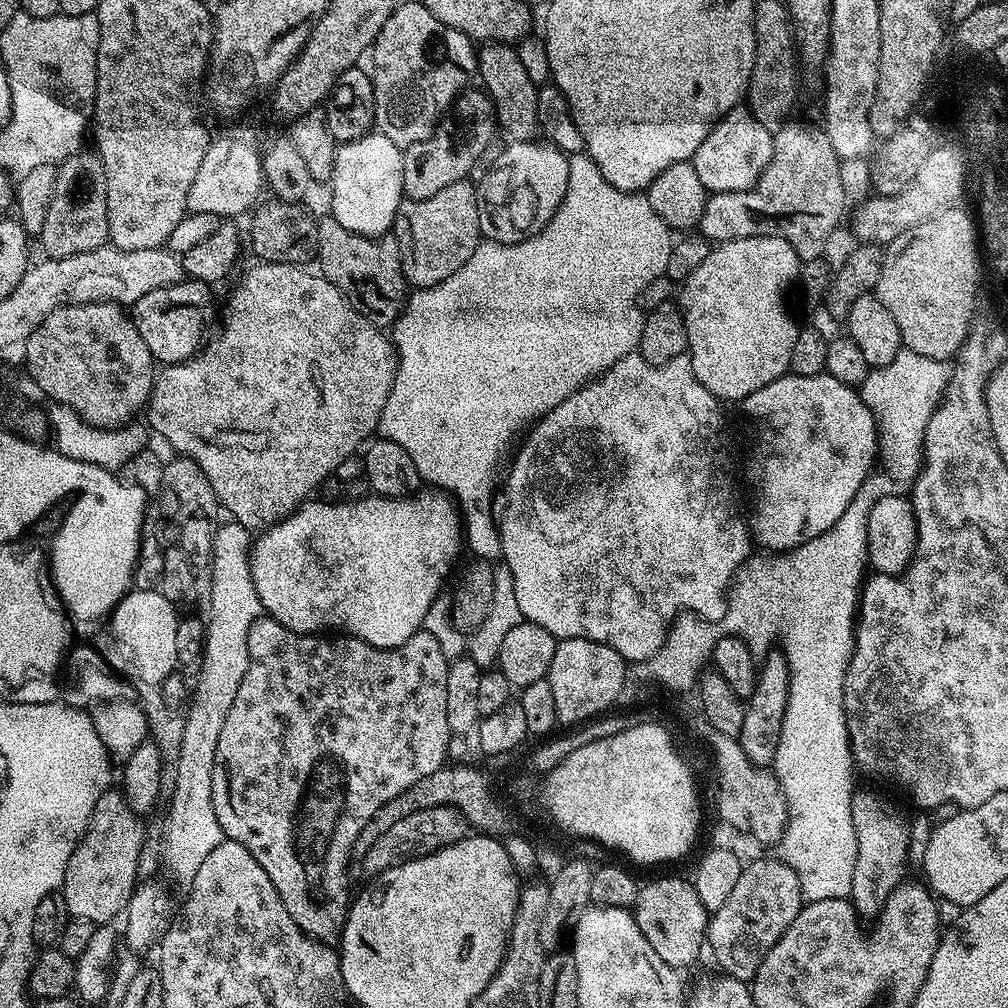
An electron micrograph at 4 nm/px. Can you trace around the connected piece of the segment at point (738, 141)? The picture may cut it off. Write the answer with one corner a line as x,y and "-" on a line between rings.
748,107
731,108
702,136
702,146
698,146
692,155
692,165
694,170
698,170
698,178
702,178
702,186
709,193
737,192
754,187
762,170
766,170
766,162
770,162
772,157
772,137
773,133
754,118

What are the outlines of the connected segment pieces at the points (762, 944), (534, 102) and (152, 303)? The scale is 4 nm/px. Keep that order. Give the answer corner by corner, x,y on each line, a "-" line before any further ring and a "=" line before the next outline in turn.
773,858
773,860
752,860
741,867
738,874
738,883
734,885
726,902
717,912
711,913
708,922
708,935
706,937
707,947
712,947
712,956
720,963
719,971
725,976
733,976
735,980
751,982
758,974
758,966
762,966
762,958
770,954
774,942
786,934
790,922
798,918
800,909
804,907
806,901
802,894
802,886
798,874
783,860
=
488,42
479,49
476,58
476,72
496,108
496,123
509,141
536,140
540,132
538,122
538,84
532,81
524,60
515,52
512,44
=
185,278
165,288
150,290
142,298
138,298
136,304
131,305
132,325
138,330
138,334
142,334
142,342
146,342
146,350
150,350
153,361
167,366
180,364
196,355
202,344
200,335
204,332
204,319
208,316
208,303
212,300
212,292
213,289
200,280

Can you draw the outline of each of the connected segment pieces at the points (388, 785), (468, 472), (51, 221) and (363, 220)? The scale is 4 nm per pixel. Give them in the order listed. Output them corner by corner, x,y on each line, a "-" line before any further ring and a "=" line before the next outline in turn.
271,618
255,620
250,626
250,634
248,635
248,669
242,678
242,686
238,686
238,695
234,698
234,706
230,706
230,714
226,714
226,722
222,722
222,730
218,733
218,748
214,750
214,768
212,770
214,814
218,817
218,826
222,826
225,837
238,842
242,846
246,846
246,850
250,850
250,854
254,854
258,866
262,866
262,870
266,870
270,882
274,882
274,886
278,890
278,894
282,898
286,910
290,910
294,922
298,922
300,929
307,936
312,937
313,940
336,942
339,941
340,933
344,931
344,923
348,921
348,910
350,907
350,895
348,896
348,859
354,856
356,839
358,838
358,834
362,834
366,822
370,818
374,818
374,814
378,814
378,810
382,810
382,806
386,806
386,802
398,798
407,788
414,786
414,782
422,782
422,778
426,778
426,774
434,774
434,770
445,767
446,761
449,759
447,756
450,733
448,731
448,719
446,718
446,674
448,673
449,663
449,657
444,657
444,648
440,645
439,638
434,633
427,632
427,630
415,632
410,639
402,642
402,646
398,646
397,648
375,648
367,644
364,640
358,639
357,636
295,632
=
577,152
571,157
568,166
566,194
542,231
535,232
517,244
495,244
493,240
484,240
474,250
474,254
470,254
464,265
454,270
454,274
450,274
450,278
429,288
413,291
407,297
399,320
390,328
390,339
396,349
396,377
380,415
378,432
383,439
398,442
398,446
402,446
406,454
410,454
410,462
414,462
414,466
419,470
421,481
428,483
429,480
433,489
443,490
455,497
462,517
462,536
466,541
467,551
469,548
470,551
477,552
475,555
481,561
496,562
501,559
500,531
497,528
497,517
494,515
494,493
498,488
496,467
499,466
508,443
516,435
519,437
537,418
546,415
566,398
570,398
570,394
574,394
589,380
601,376
619,360
633,355
639,349
645,313
638,307
638,301
642,290
646,290
646,286
650,286
654,278
664,275
673,243
673,229
668,228
666,222
662,222
662,218
654,214
654,210
650,210
647,195
623,192
620,187
610,186
610,182
602,178
602,170
598,170
598,166
589,158
587,152
=
81,150
59,161
54,194
50,198
50,210
46,210
46,222
42,222
38,240
44,247
43,255
57,260
82,254
86,250
98,250
109,243
106,174
95,151
=
379,130
357,140
345,140
337,147
332,166
332,208
330,215
346,230
359,236
383,236
396,223
396,211
405,199
402,186
401,145
386,138

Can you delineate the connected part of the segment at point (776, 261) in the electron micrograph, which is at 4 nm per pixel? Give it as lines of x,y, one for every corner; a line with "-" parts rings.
751,236
750,238
738,238
737,240
725,240
717,243
706,258
706,262
702,262
702,266
698,266
698,270
694,270
694,274
690,274
688,279
683,281
681,288
684,289
681,292
679,289
678,292
678,307
684,314
686,338
688,339
686,354
692,359
692,369
698,382
702,382
702,386
706,386
706,390
710,390
710,394
717,396
721,402
729,402
728,400
742,402
750,394
754,394
754,390
762,390
762,386
774,382
778,377
788,372
790,349
794,347
794,338
798,331
798,324
792,321
792,316
788,313
788,287
791,284
793,287
797,283
801,263
801,259
796,256
790,242
774,236

